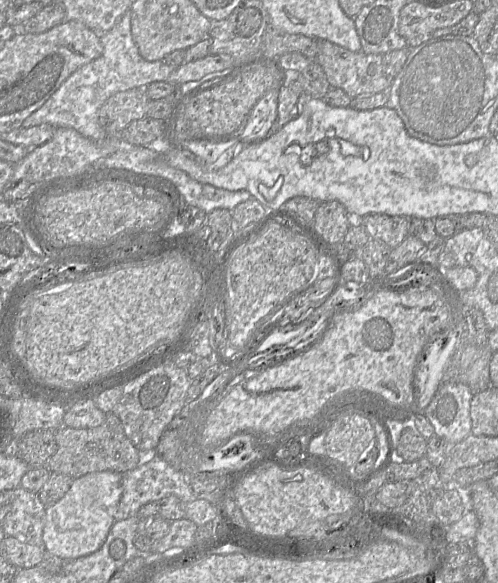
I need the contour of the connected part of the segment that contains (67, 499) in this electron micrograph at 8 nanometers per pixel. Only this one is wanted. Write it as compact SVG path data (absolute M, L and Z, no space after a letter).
M99 471L73 480L67 493L50 507L46 507L43 528L43 543L46 554L52 559L73 561L99 550L115 523L115 512L122 496L122 474L113 471Z

